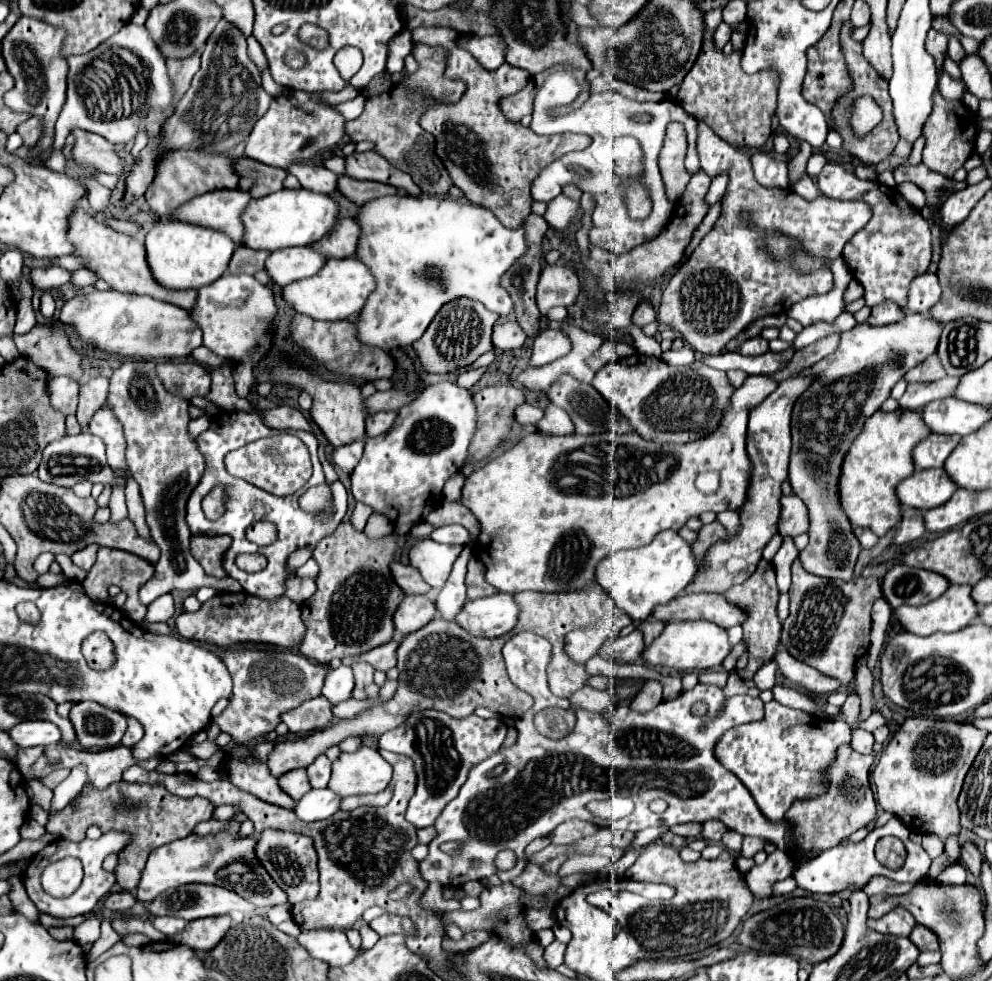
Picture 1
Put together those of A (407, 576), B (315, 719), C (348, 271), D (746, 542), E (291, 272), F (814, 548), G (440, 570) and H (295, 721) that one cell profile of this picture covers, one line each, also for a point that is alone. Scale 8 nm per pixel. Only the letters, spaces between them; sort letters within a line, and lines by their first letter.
A
B H
C
D
E
F
G

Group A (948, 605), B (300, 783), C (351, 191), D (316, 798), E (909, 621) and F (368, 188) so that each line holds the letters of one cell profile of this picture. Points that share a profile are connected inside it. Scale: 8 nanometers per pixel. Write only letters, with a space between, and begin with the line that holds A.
A E
B
C F
D

